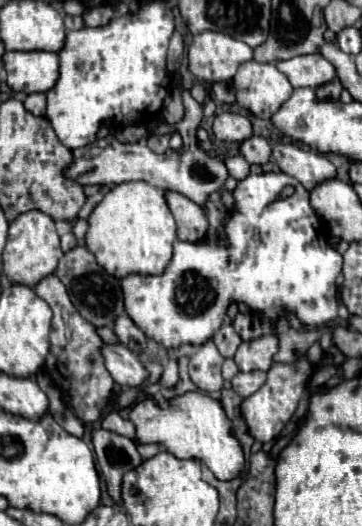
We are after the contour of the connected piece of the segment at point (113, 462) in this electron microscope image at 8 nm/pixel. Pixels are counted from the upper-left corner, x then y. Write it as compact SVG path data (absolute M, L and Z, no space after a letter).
M106 429L94 431L92 443L94 443L100 471L104 473L108 483L108 493L114 501L120 501L122 475L138 467L138 463L142 463L142 457L136 451L136 443L124 435Z

